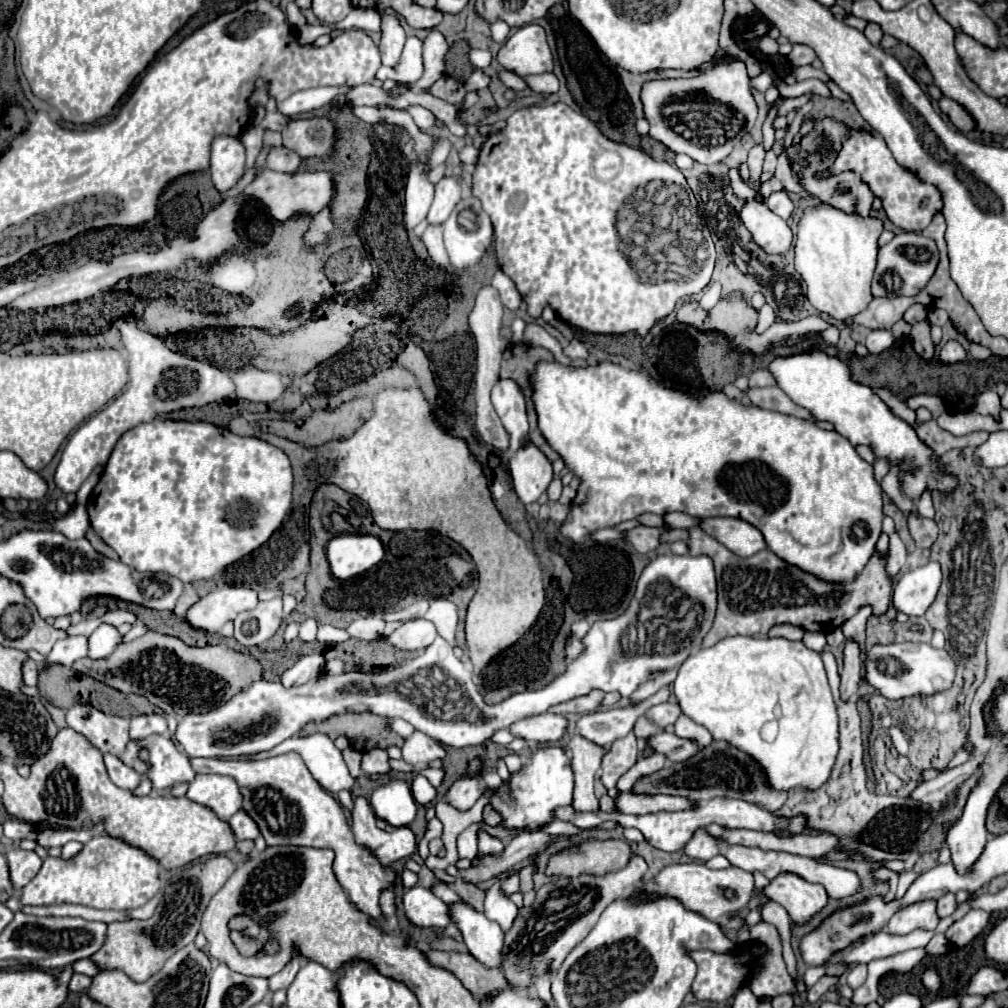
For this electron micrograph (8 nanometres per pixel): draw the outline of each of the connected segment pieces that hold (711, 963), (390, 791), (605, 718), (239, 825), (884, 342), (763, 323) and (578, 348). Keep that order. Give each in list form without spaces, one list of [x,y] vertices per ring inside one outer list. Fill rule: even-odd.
[[[747,944],[747,946],[737,946],[733,952],[711,952],[711,950],[693,950],[689,956],[697,964],[697,976],[693,980],[691,992],[697,1000],[707,1000],[713,1004],[725,1004],[727,1000],[735,998],[737,992],[751,982],[753,978],[753,964],[759,962],[767,952],[767,946],[763,944]]]
[[[395,780],[377,788],[371,796],[371,806],[377,818],[387,820],[391,826],[407,826],[415,818],[417,810],[411,788],[403,780]]]
[[[641,706],[637,708],[609,708],[609,710],[597,710],[591,714],[585,714],[577,722],[577,730],[583,738],[607,746],[613,740],[625,738],[631,730],[635,720],[641,716]]]
[[[239,810],[237,814],[233,814],[229,818],[229,822],[231,822],[231,828],[235,830],[237,840],[245,840],[245,838],[255,840],[255,838],[261,836],[261,830],[259,830],[257,822],[245,810]]]
[[[871,330],[869,336],[867,336],[867,344],[865,346],[867,346],[867,350],[871,354],[881,354],[887,348],[891,348],[893,342],[895,342],[895,338],[893,338],[891,330]]]
[[[765,304],[765,306],[759,310],[759,320],[757,320],[755,332],[757,332],[757,334],[763,334],[773,322],[775,322],[775,312],[771,310],[769,304]]]
[[[573,338],[563,352],[565,352],[569,358],[587,358],[587,356],[589,356],[589,350],[587,350],[577,338]]]

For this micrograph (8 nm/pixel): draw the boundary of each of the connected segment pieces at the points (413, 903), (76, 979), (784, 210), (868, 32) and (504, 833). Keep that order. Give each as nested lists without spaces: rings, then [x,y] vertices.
[[[415,886],[403,896],[403,906],[407,918],[419,928],[447,928],[451,912],[443,900],[439,900],[431,890]]]
[[[73,974],[71,976],[71,982],[69,982],[69,990],[71,992],[85,992],[89,986],[91,986],[91,978],[85,976],[85,974]]]
[[[787,192],[771,194],[771,196],[767,198],[767,206],[769,206],[775,214],[779,214],[781,218],[785,218],[785,220],[789,220],[789,218],[793,216],[793,212],[795,212],[795,202],[789,198]]]
[[[869,22],[867,24],[867,28],[865,28],[865,38],[871,42],[871,44],[875,44],[875,46],[879,46],[879,40],[881,40],[881,36],[883,36],[883,30],[877,26],[877,24],[873,24],[873,22]]]
[[[483,821],[481,822],[481,825],[483,826],[483,828],[487,830],[487,832],[490,835],[497,837],[498,839],[501,839],[505,846],[507,846],[507,844],[511,844],[513,840],[517,840],[517,836],[525,832],[514,828],[504,829],[504,828],[491,827],[485,824]]]

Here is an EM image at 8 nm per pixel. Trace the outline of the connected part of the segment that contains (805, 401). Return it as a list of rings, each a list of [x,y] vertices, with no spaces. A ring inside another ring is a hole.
[[[811,350],[807,354],[775,358],[769,364],[769,370],[773,372],[779,388],[795,404],[811,410],[813,416],[819,420],[833,422],[839,434],[847,436],[853,446],[867,444],[873,448],[877,458],[887,456],[891,464],[905,460],[899,478],[901,478],[901,490],[909,498],[917,500],[921,492],[927,488],[927,484],[931,490],[937,488],[941,492],[949,492],[955,488],[957,480],[953,476],[939,474],[937,464],[931,460],[931,450],[917,438],[917,432],[907,422],[895,418],[871,388],[863,384],[855,384],[849,378],[849,368],[839,358],[831,358],[819,350]],[[909,470],[911,474],[907,474]]]

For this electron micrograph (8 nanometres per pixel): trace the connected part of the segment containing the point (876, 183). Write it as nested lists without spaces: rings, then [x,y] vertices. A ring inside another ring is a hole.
[[[849,128],[847,130],[847,138],[843,140],[843,146],[835,158],[835,162],[827,168],[827,170],[819,170],[815,172],[815,178],[829,178],[835,176],[839,172],[851,170],[855,174],[859,174],[859,178],[871,188],[873,196],[883,200],[883,208],[887,218],[907,230],[907,232],[921,232],[929,226],[931,218],[941,212],[943,208],[943,196],[939,192],[939,188],[935,188],[929,182],[919,180],[919,176],[907,168],[903,168],[891,154],[891,150],[887,148],[885,140],[879,134],[869,134],[863,128]],[[927,198],[927,206],[921,208],[921,200]]]

